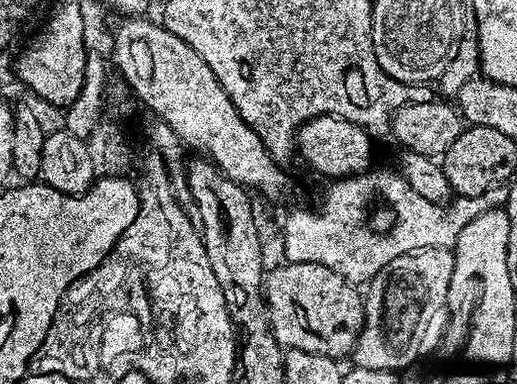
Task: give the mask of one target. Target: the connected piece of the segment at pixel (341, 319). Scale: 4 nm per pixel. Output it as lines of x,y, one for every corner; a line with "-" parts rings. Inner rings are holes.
287,262
282,265
276,270
268,269
263,279
263,295
267,301
269,324
280,346
287,350
313,352
336,360
343,360
346,354
348,357
354,351
363,327
364,295
360,287
333,272
333,268
325,268
325,264

